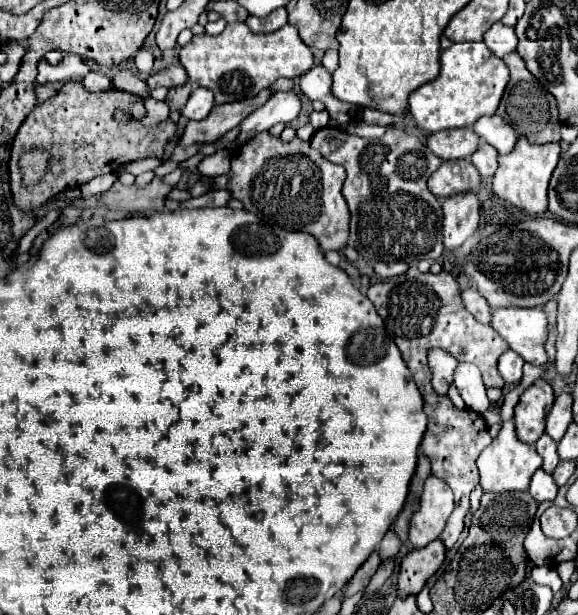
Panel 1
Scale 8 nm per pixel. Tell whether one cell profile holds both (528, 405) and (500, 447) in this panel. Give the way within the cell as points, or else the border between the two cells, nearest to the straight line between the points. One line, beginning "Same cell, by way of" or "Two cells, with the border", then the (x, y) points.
Two cells, with the border (513, 420), (515, 423), (515, 430), (518, 439), (520, 439), (522, 443), (527, 443), (534, 446)

